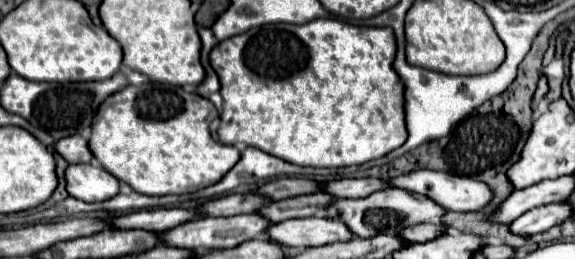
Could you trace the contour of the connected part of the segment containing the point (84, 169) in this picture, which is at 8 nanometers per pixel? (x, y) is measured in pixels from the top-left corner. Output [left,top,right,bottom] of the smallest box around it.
[65,164,119,202]

